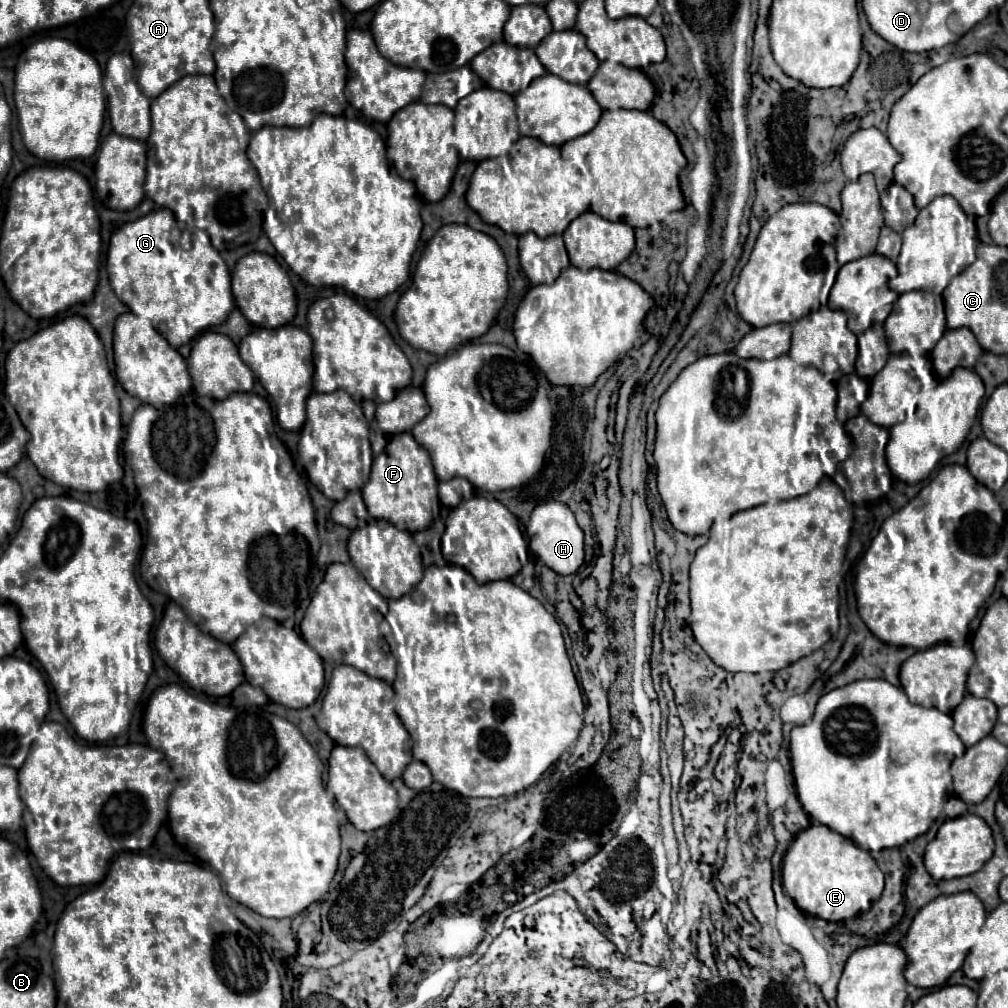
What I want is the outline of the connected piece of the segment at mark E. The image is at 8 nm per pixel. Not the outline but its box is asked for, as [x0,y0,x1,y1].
[782,824,884,922]

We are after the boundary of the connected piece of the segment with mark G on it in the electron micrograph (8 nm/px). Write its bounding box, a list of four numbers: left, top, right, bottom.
[106,208,234,354]

